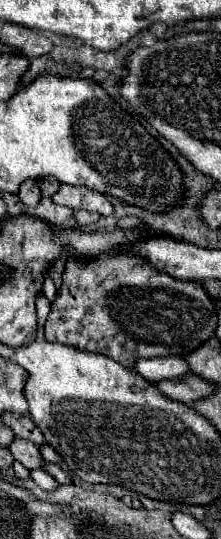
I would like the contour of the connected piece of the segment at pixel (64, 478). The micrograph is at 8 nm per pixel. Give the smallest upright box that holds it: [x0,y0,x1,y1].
[42,462,72,484]

